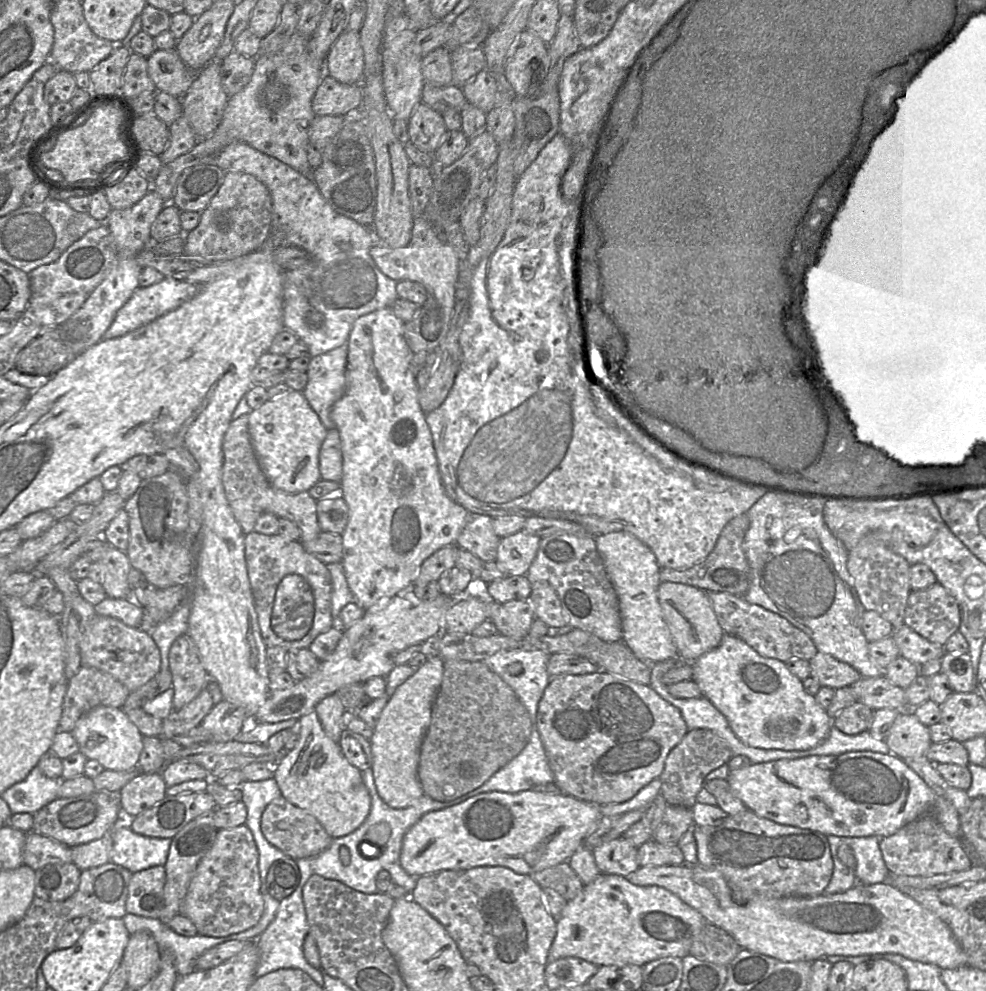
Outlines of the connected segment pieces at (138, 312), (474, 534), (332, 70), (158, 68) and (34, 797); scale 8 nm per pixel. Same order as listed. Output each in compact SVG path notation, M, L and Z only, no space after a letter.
M165 277L161 282L148 287L140 287L134 291L130 299L117 312L112 324L104 333L102 339L113 339L123 336L158 317L175 310L184 302L194 297L204 284L188 283L171 277Z
M471 513L456 545L483 562L495 561L501 538L494 532L493 520L494 518L488 515Z
M345 29L331 46L325 61L326 74L343 84L362 84L364 53L360 31Z
M156 49L147 58L147 71L157 91L177 98L187 92L197 75L184 64L176 49Z
M35 766L27 778L5 790L1 797L8 804L12 814L37 811L58 799L60 780L45 776Z

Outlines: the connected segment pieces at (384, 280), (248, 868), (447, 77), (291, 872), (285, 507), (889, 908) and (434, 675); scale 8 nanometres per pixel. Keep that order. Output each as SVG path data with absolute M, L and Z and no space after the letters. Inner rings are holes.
M241 142L229 144L215 156L215 163L209 165L216 165L225 172L247 173L261 181L268 188L272 199L272 234L270 235L272 247L280 244L298 246L311 255L312 261L309 264L283 272L283 326L308 346L308 354L311 357L347 345L351 325L357 318L391 307L398 298L397 281L384 275L370 256L369 250L375 241L374 232L334 211L310 177ZM342 241L351 244L351 251L344 252L340 249L339 243Z
M244 824L219 829L210 851L199 862L191 879L180 914L189 918L198 934L225 937L255 926L264 912L259 853L252 832Z
M438 47L423 57L421 63L425 83L445 86L453 83L451 51Z
M285 856L275 861L266 876L266 892L278 901L291 895L297 888L301 873L296 860Z
M249 414L231 421L222 441L222 484L226 499L245 535L254 531L260 515L272 513L294 522L301 532L302 542L315 539L322 531L318 523L317 500L308 491L287 493L272 486L264 474L253 449L248 430Z
M699 864L644 866L625 877L637 886L660 886L728 933L741 949L783 962L813 962L829 956L898 954L941 969L967 966L967 957L948 925L889 883L852 887L839 894L803 898L737 900L723 877Z
M430 653L426 663L396 688L373 729L370 742L374 781L379 796L391 808L406 808L424 795L418 778L420 748L430 726L433 703L443 678L443 665L441 657Z

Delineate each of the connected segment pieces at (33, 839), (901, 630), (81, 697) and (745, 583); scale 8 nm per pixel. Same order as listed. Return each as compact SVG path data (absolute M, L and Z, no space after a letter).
M35 832L26 833L23 861L33 870L48 864L72 863L70 848Z
M906 624L894 629L892 637L900 655L918 666L931 660L941 659L945 653L944 646L930 642Z
M81 666L69 681L58 732L71 733L77 721L96 707L122 708L130 694L128 688L109 673Z
M747 513L731 519L722 529L714 549L702 562L683 570L661 568L661 582L682 583L703 591L726 592L743 597L750 583L750 569L743 549L743 541L749 525Z

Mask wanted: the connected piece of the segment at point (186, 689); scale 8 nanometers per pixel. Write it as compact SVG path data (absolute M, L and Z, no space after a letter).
M187 634L174 641L168 660L173 678L173 710L178 711L199 696L210 677L203 666L197 646Z

